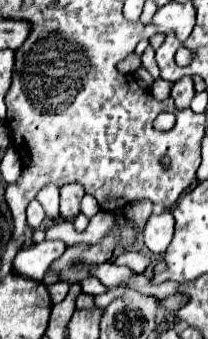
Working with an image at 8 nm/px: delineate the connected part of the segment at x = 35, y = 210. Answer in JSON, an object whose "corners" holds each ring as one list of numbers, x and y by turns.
{"corners":[[37,201,37,206,28,206,26,210,28,225,32,228,39,228,46,213,41,204]]}

